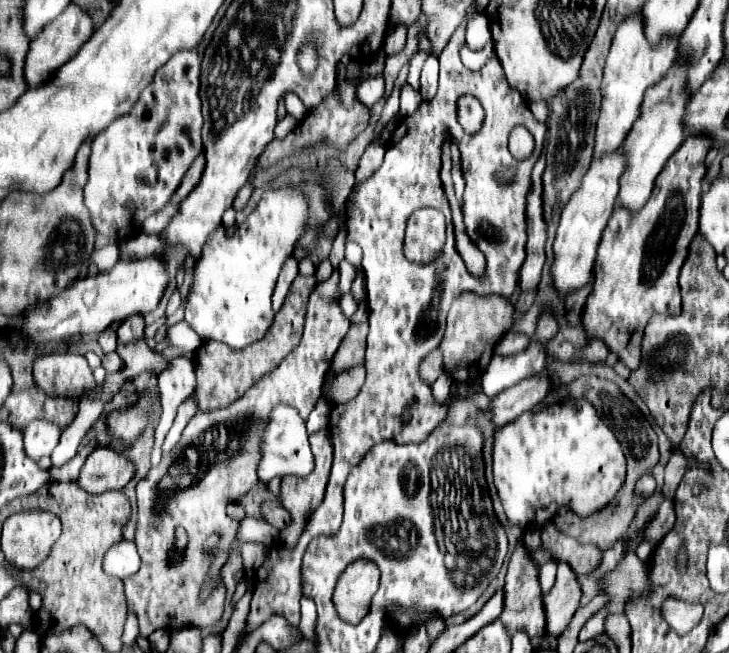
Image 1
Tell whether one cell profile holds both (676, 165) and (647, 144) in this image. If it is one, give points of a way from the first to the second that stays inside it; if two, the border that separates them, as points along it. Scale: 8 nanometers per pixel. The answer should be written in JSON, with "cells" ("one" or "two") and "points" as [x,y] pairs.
{"cells":"two","points":[[615,206],[629,209],[632,213],[640,211],[652,194],[656,177],[664,168],[666,161],[684,142],[686,135]]}

